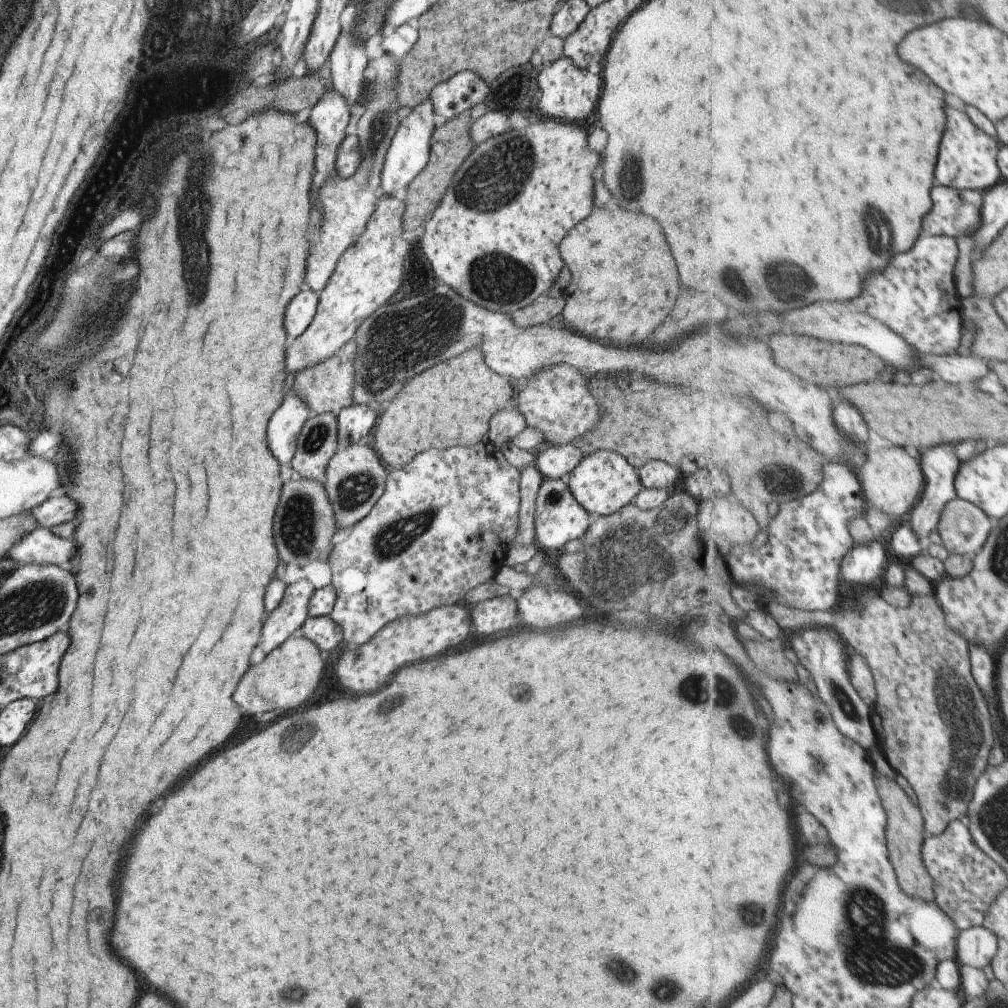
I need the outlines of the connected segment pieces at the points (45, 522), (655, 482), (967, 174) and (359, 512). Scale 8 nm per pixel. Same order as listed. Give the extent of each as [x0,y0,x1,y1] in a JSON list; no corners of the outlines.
[[29,495,75,529],[636,460,679,491],[935,106,1003,192],[323,444,388,528]]

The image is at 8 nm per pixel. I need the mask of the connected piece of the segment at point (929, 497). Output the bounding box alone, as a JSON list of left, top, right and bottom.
[909,443,960,544]

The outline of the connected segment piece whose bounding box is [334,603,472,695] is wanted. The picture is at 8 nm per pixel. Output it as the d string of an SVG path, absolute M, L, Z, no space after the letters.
M462 603L442 606L425 614L403 616L387 622L367 642L355 649L349 648L339 656L334 665L339 686L353 692L353 695L375 692L381 686L385 686L399 668L453 650L459 644L463 644L463 640L471 632L469 611Z

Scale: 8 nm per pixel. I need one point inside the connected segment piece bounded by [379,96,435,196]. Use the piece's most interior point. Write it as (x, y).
(408, 150)

